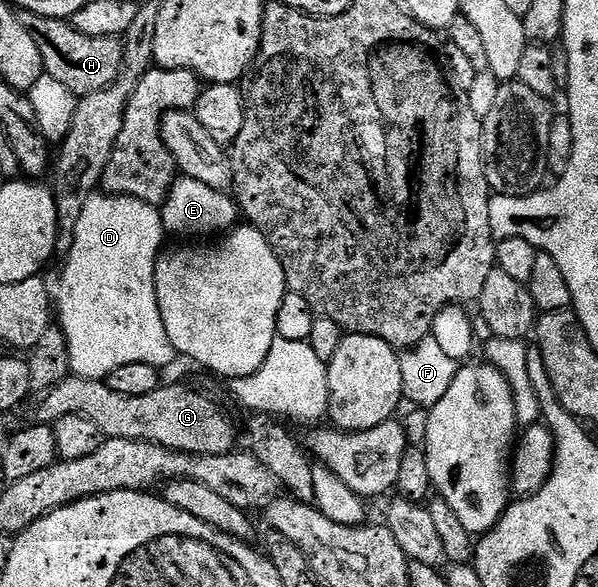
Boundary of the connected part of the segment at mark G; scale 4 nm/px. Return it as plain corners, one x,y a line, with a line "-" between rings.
79,373
73,374
71,377
64,379
56,387
47,388
44,400
36,407
36,419
35,422
40,425
51,425
57,423
62,417
70,417
71,415
81,415
86,417
90,421
94,421
94,425
98,425
98,429
102,429
102,433
105,437
110,439
144,439
148,443
157,443
162,445
166,449
171,451
181,451
187,455
227,455
233,450
232,447
236,443
236,427
232,424
232,419
211,399
208,395
203,395
200,391
195,391
192,387
168,387
168,385
162,385
158,389
154,389
154,393
146,393
142,397
122,397
122,393
114,393
114,389
110,389
110,385
107,381
102,379
83,379

